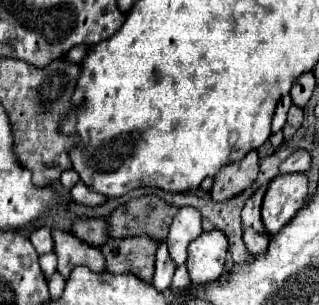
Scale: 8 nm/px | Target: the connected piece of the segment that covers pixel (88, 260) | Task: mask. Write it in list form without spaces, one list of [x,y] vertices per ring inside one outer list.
[[[52,230],[54,236],[54,252],[58,256],[58,272],[68,278],[72,268],[88,266],[94,272],[104,272],[104,254],[100,248],[86,244],[84,240],[76,240],[74,234]]]

